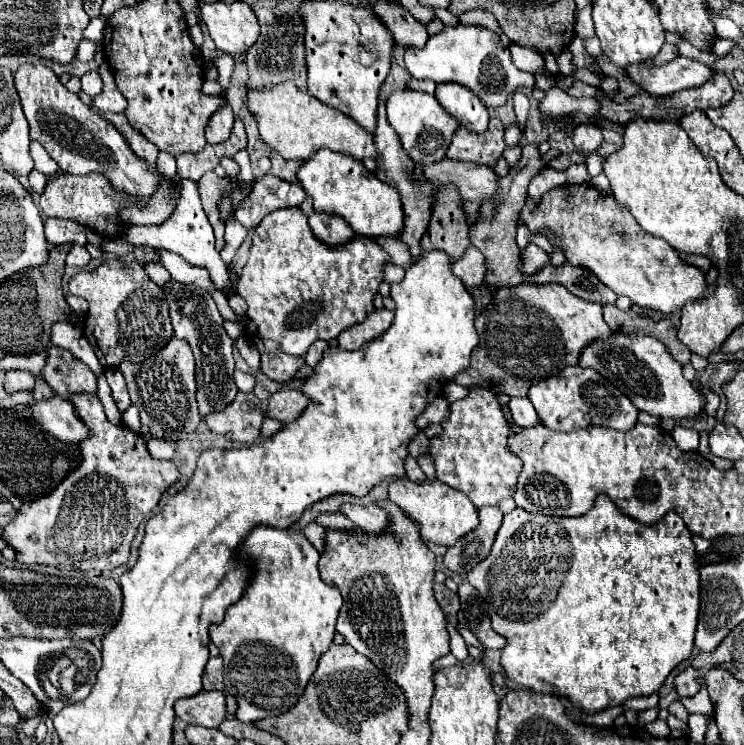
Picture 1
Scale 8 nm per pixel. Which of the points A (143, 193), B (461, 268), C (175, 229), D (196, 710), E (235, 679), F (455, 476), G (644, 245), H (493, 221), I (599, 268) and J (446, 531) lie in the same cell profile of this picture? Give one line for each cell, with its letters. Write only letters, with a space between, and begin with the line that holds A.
A
B
C
D
E
F
G I
H
J

